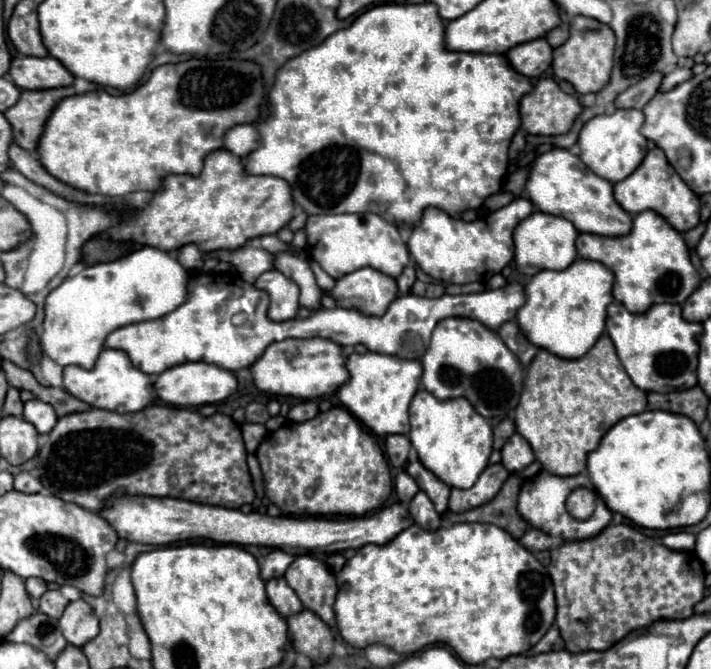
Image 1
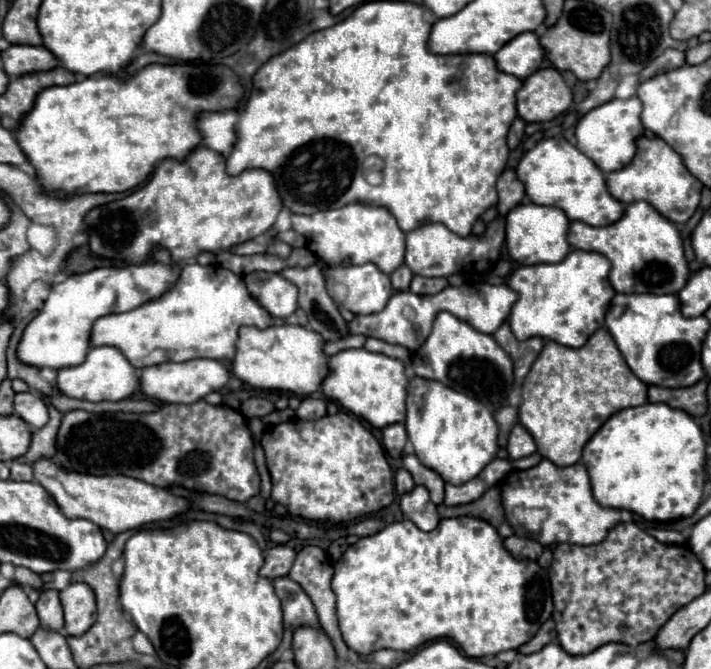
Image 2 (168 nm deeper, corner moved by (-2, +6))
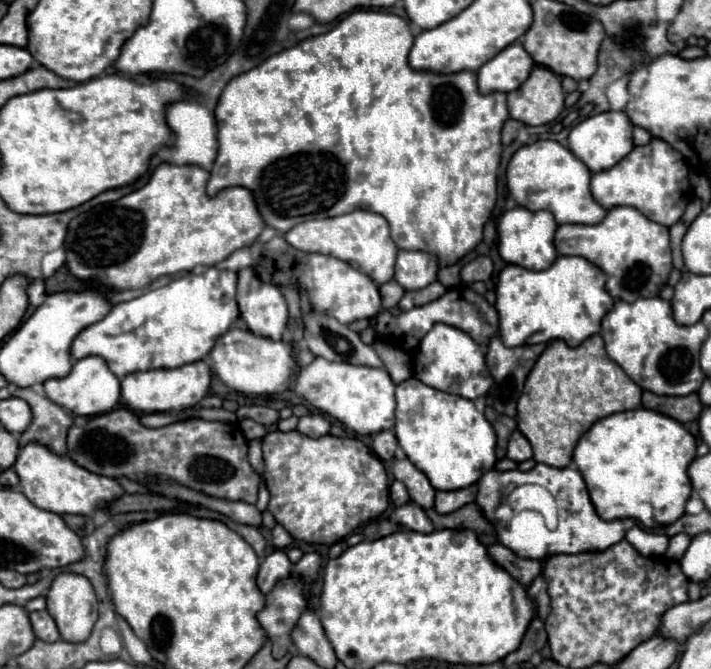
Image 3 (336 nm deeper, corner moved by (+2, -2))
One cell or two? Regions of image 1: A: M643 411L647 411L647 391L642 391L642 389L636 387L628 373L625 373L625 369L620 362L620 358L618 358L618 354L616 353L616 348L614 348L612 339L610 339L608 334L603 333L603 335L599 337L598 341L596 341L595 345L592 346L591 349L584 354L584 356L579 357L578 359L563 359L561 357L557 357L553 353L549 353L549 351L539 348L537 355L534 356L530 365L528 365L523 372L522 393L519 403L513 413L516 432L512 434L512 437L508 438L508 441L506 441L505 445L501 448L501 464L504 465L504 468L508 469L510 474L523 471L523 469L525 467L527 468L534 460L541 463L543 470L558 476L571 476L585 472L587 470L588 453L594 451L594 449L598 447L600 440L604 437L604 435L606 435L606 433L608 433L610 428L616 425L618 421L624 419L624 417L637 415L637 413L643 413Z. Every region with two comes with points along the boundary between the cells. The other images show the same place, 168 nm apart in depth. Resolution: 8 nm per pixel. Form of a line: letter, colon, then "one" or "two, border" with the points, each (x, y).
A: two, border (516, 432), (527, 441), (535, 459)

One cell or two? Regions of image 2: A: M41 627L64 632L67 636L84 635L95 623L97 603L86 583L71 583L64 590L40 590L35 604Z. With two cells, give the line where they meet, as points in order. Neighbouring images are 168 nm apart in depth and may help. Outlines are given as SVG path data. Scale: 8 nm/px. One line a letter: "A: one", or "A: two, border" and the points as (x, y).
A: two, border (59, 592), (58, 596), (64, 623), (62, 629), (64, 631)

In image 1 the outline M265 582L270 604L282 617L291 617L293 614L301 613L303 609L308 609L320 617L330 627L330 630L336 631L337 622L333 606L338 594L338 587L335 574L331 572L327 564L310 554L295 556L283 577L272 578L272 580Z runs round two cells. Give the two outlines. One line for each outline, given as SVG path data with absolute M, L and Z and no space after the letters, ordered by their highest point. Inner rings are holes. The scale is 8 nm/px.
M310 554L295 556L283 578L296 592L304 608L320 617L330 630L336 631L337 622L333 606L338 587L335 574L327 564Z
M283 577L272 578L272 580L265 582L270 604L282 617L291 617L291 615L301 613L305 609L300 598L296 596L296 592L289 587Z

